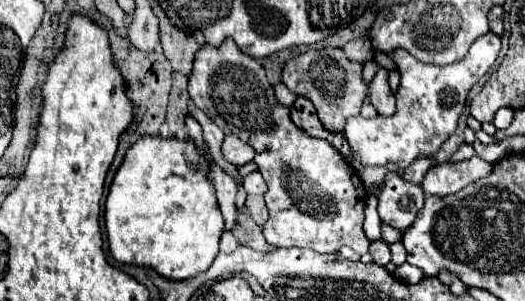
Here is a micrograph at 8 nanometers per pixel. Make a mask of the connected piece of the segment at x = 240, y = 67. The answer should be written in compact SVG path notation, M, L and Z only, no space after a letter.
M225 39L217 47L205 43L195 55L195 65L189 77L189 95L201 111L205 111L217 125L223 125L225 133L249 139L247 143L255 147L257 155L253 161L259 165L259 171L267 179L269 187L265 193L269 221L263 227L263 235L269 245L299 249L307 247L317 253L337 253L339 247L349 245L359 255L367 253L369 239L363 233L367 193L363 193L363 181L359 179L357 171L347 165L341 153L337 153L325 139L307 135L291 121L291 111L275 99L273 87L265 77L265 69L257 59L241 53L241 49L231 39Z

